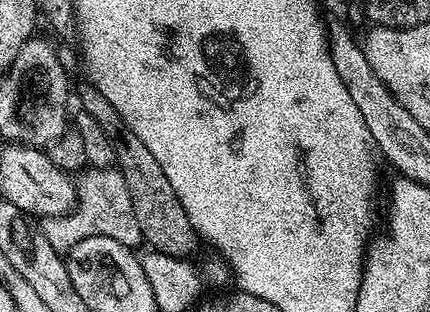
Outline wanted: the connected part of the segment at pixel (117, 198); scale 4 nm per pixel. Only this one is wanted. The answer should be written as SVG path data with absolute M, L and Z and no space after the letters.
M88 167L79 172L75 185L76 206L67 215L44 219L42 223L42 233L56 251L67 253L74 245L78 245L78 241L86 241L86 237L110 237L123 247L133 249L144 243L138 221L134 217L134 205L130 201L126 181L119 169Z

